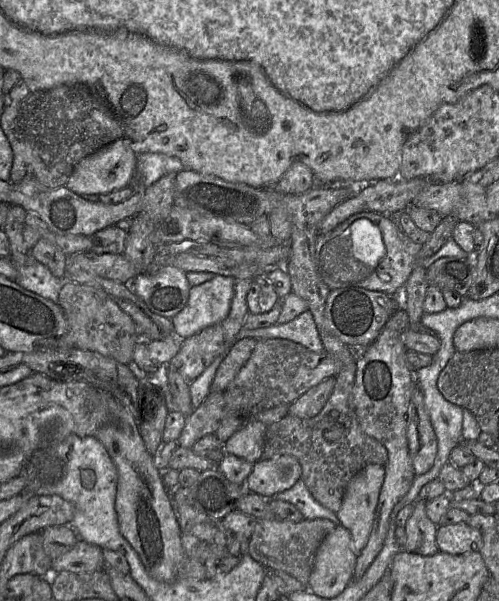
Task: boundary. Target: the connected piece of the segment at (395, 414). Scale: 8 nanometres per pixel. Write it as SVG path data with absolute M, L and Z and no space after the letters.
M382 330L378 338L357 358L355 385L352 391L355 413L362 430L387 449L388 462L372 529L366 546L357 556L353 580L359 580L365 574L381 551L387 536L391 512L409 491L416 476L407 441L408 415L415 378L409 369L406 352L400 334Z

